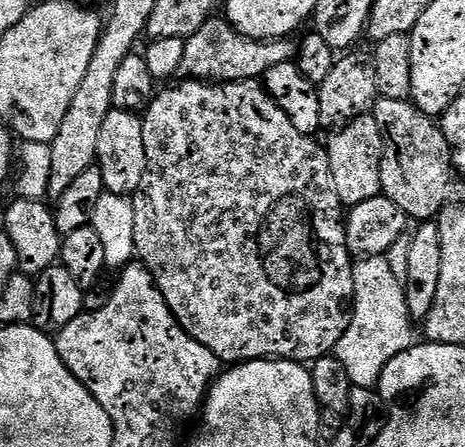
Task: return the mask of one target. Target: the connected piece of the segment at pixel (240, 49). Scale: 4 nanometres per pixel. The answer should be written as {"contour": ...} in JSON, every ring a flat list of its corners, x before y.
{"contour":[[212,18,192,36,188,36,181,54,180,77,196,82,237,82,266,77,273,66,292,63,297,56,294,39,254,40,243,36,223,18]]}

